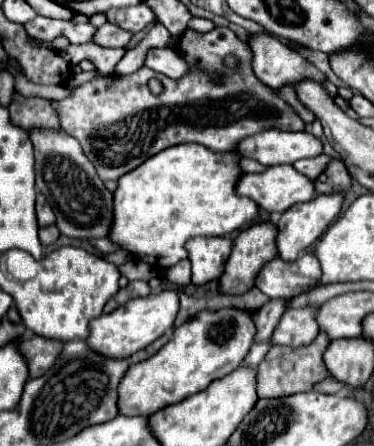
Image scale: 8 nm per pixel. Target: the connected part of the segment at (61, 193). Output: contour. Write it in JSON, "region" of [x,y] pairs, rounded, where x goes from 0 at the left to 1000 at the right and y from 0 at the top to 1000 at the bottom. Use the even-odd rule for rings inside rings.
{"region":[[[86,285],[75,289],[75,303],[91,325],[96,428],[134,455],[160,522],[198,536],[283,531],[299,509],[299,433],[278,419],[225,339],[214,339],[214,321],[166,289]]]}

